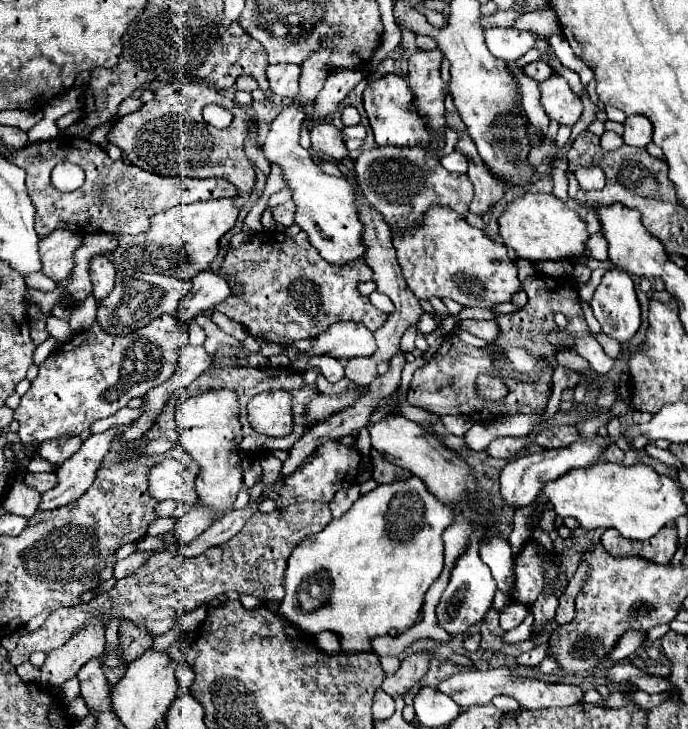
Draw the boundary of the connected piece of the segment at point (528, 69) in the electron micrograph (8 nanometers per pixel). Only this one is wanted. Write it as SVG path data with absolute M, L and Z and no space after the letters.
M537 60L537 62L527 64L527 66L523 68L523 72L525 72L527 76L531 76L533 80L543 82L543 80L547 80L547 78L553 74L553 68L551 68L545 60Z

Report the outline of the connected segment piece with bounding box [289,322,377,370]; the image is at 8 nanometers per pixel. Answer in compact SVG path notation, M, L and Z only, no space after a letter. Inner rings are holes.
M337 322L329 326L329 330L321 332L311 340L311 348L301 352L295 360L291 360L291 368L305 370L309 358L313 356L331 356L337 360L349 360L355 356L369 356L377 350L373 332L357 322Z

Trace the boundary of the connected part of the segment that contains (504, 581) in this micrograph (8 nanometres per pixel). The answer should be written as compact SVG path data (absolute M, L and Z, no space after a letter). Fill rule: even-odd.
M485 538L481 542L481 558L491 568L497 588L509 594L509 586L513 586L513 554L509 542L503 538Z

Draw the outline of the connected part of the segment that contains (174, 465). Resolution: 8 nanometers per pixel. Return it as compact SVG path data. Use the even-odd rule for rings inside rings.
M163 460L149 472L149 494L157 500L177 500L179 504L195 504L195 474L177 460Z

